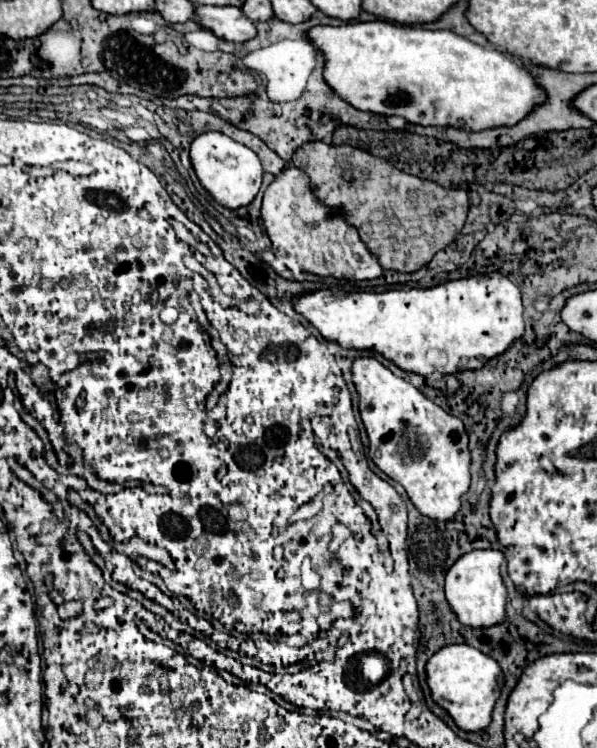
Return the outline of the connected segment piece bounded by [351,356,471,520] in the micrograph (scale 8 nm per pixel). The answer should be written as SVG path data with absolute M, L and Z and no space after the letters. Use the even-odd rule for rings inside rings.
M355 358L351 372L359 394L359 414L369 436L369 458L393 482L405 488L409 500L423 516L451 520L461 508L461 494L467 492L471 482L471 458L463 422L433 404L375 358ZM453 432L457 432L457 438L451 438Z

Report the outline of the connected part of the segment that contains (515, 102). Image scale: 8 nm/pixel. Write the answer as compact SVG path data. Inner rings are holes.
M373 20L341 26L313 26L307 30L307 38L323 54L323 78L341 100L363 112L401 116L409 124L451 126L467 132L509 126L517 124L517 120L545 100L545 92L537 88L531 74L519 64L507 60L501 50L483 48L449 30L427 30L421 26L399 26Z

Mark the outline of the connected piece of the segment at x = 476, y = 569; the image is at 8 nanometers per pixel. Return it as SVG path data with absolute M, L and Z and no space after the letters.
M471 550L461 556L445 574L445 598L463 626L487 628L505 620L507 590L501 580L505 556L499 550Z

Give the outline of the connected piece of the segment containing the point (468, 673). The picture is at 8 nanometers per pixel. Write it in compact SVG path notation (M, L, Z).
M451 644L437 650L425 664L427 686L431 690L431 700L441 706L453 722L465 732L477 732L489 726L491 710L501 690L501 670L497 662L477 648L467 644Z

